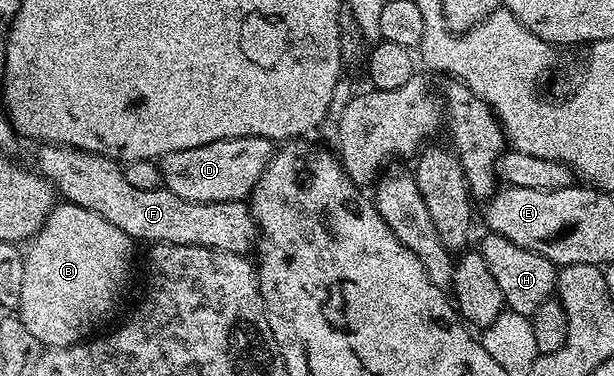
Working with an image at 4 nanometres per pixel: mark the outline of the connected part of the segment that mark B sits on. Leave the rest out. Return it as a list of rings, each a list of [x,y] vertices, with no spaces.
[[[69,202],[55,203],[54,209],[50,211],[46,221],[42,223],[42,229],[32,237],[28,247],[24,252],[26,258],[24,262],[24,291],[20,294],[16,314],[22,319],[24,326],[28,326],[32,338],[36,338],[39,345],[46,348],[67,348],[69,344],[77,344],[83,338],[89,337],[95,331],[93,328],[97,324],[104,323],[113,314],[114,307],[121,302],[122,295],[125,294],[126,287],[130,284],[130,275],[134,272],[135,241],[131,240],[128,234],[124,234],[124,230],[120,230],[120,226],[112,226],[112,222],[108,222],[108,218],[100,218],[100,214],[92,214],[92,210],[84,210],[84,206],[76,206]]]

